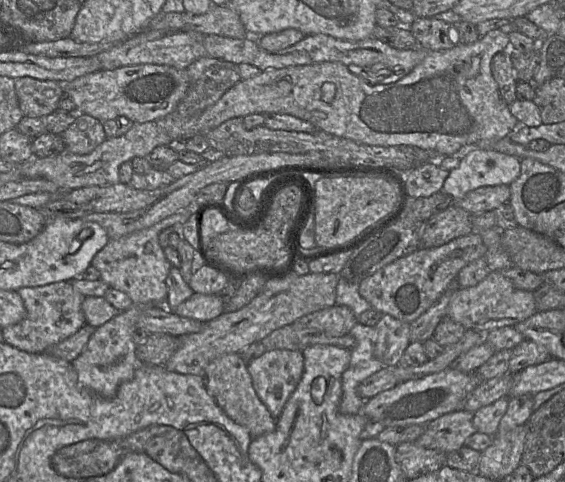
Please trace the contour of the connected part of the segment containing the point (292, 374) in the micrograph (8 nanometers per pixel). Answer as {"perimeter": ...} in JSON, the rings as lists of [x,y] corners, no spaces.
{"perimeter":[[[269,350],[247,364],[252,385],[260,400],[277,419],[301,380],[302,351]]]}

